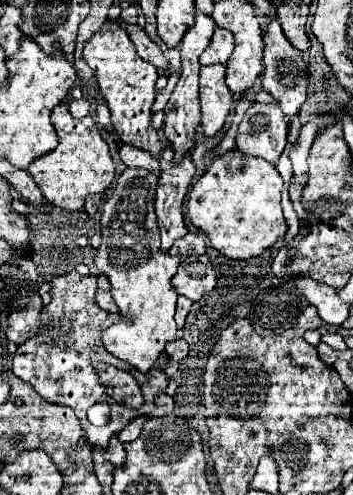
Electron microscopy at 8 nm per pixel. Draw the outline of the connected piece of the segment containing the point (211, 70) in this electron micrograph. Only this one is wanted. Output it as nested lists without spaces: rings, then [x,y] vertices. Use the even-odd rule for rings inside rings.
[[[201,66],[199,102],[203,114],[203,134],[211,138],[223,128],[233,106],[233,96],[225,84],[225,66]]]

